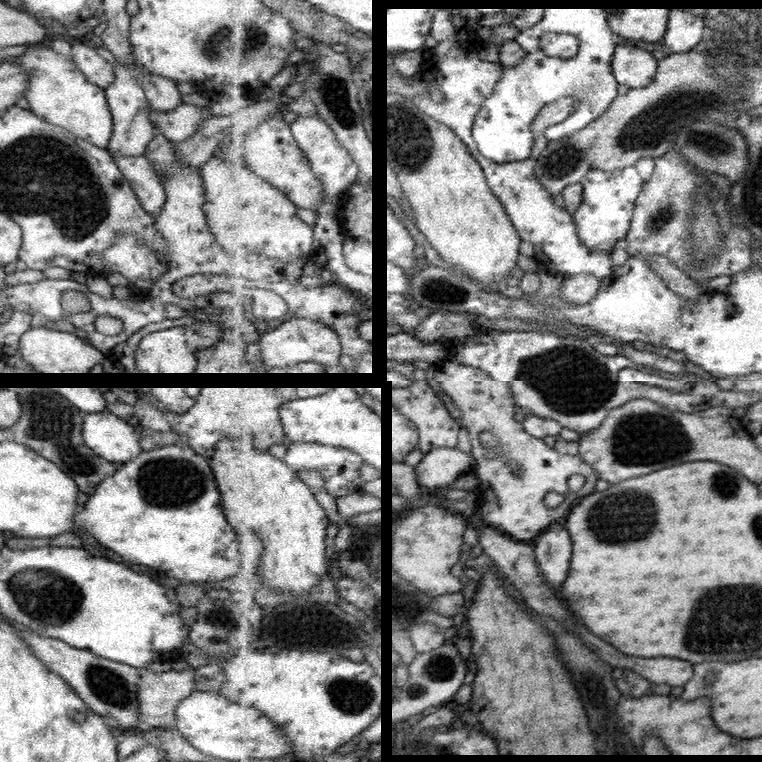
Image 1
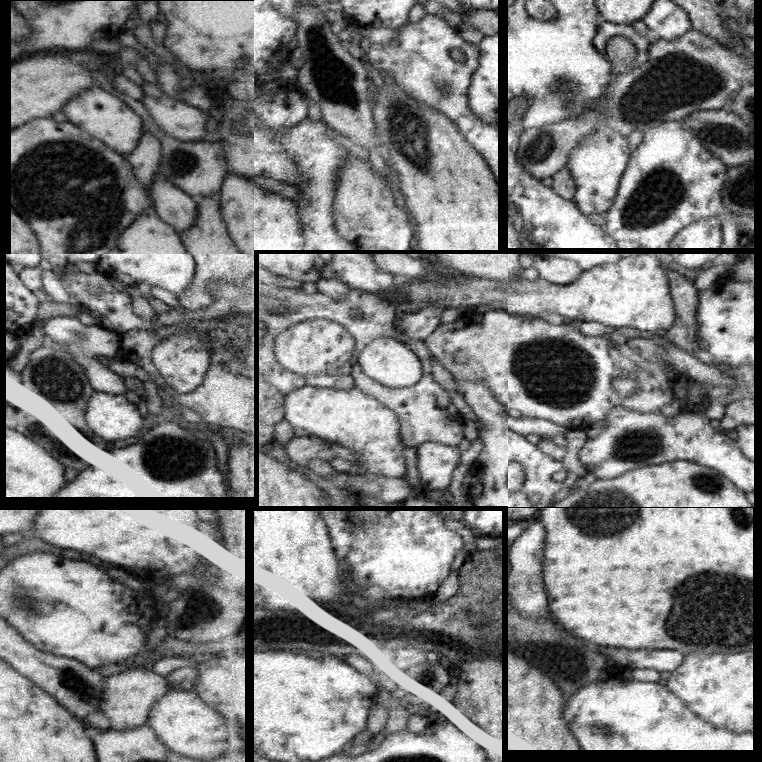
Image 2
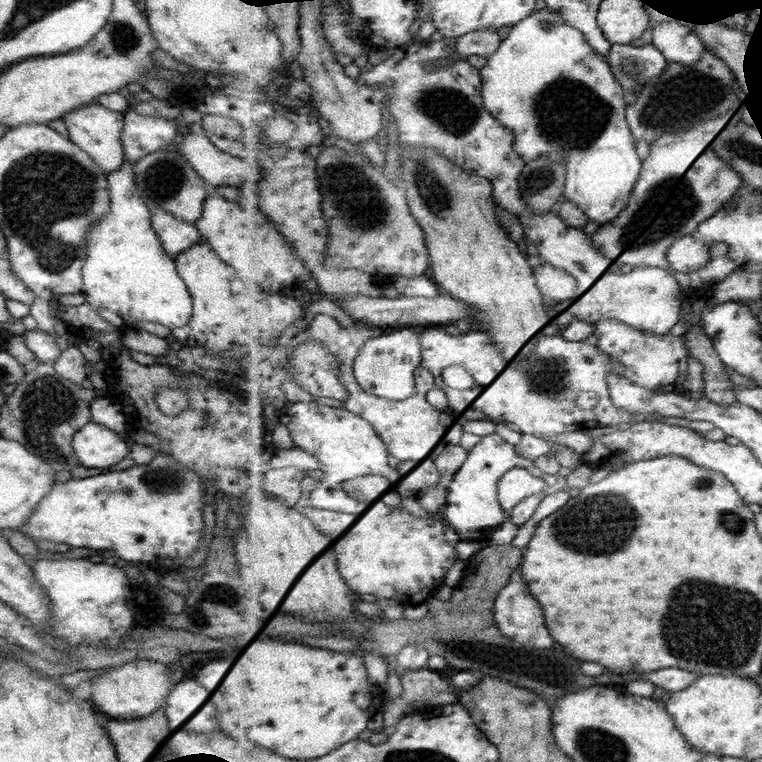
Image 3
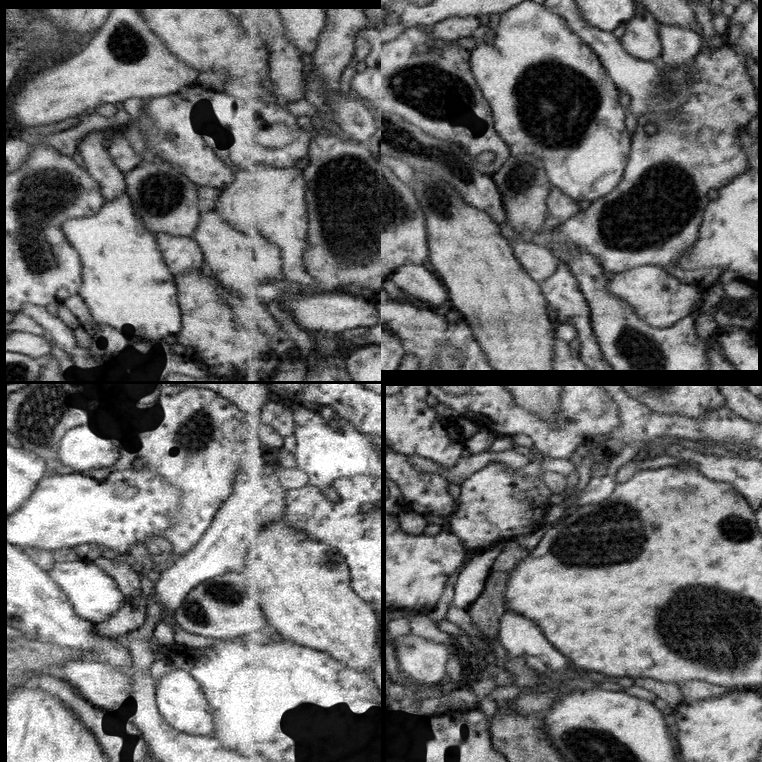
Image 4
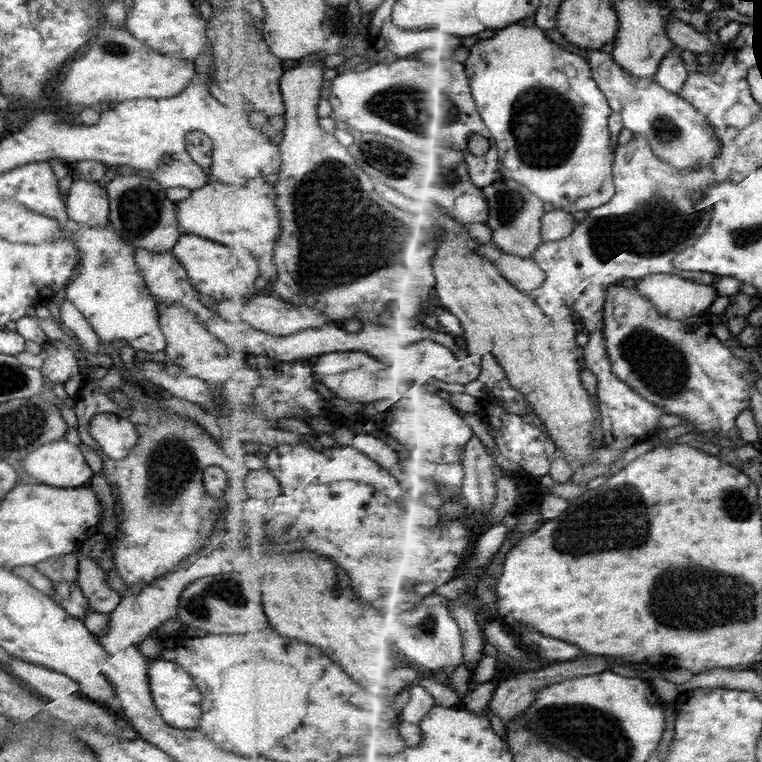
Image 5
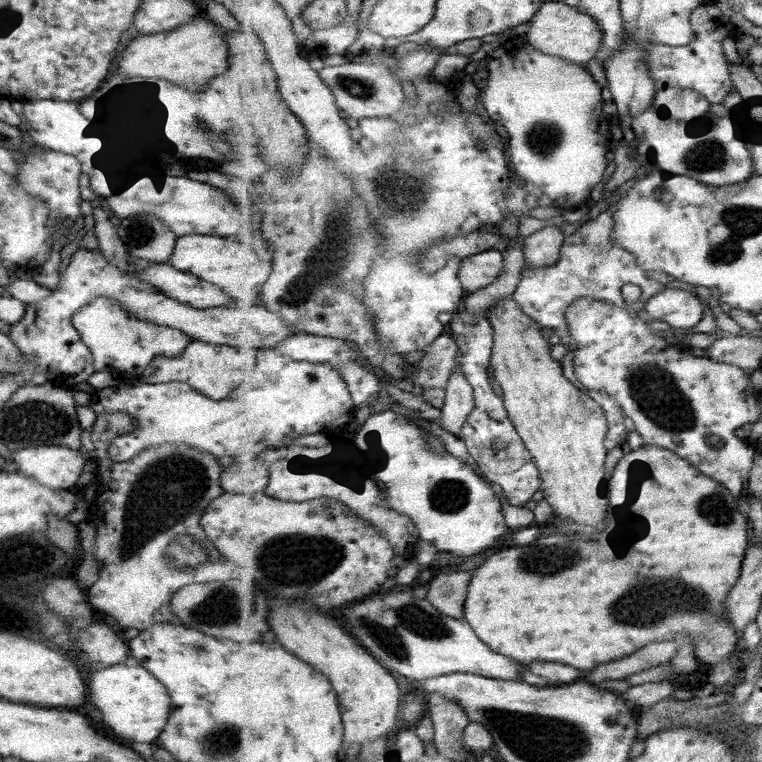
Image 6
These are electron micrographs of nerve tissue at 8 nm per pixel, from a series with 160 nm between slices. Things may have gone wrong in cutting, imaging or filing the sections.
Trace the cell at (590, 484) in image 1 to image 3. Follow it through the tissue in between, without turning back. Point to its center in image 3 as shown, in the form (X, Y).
(473, 508)

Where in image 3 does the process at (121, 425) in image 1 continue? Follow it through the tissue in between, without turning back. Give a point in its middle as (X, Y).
(96, 447)

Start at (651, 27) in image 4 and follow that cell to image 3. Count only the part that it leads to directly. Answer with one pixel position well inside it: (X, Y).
(632, 64)

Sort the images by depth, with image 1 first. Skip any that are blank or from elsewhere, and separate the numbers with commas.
1, 2, 3, 4, 5, 6

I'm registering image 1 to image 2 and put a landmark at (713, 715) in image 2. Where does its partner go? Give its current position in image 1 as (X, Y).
(726, 727)

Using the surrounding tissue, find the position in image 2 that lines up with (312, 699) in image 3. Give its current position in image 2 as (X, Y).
(306, 709)

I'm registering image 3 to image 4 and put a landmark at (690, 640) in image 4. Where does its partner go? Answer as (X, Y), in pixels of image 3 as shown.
(682, 633)

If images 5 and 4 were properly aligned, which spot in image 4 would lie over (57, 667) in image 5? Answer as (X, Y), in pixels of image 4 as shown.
(74, 657)

